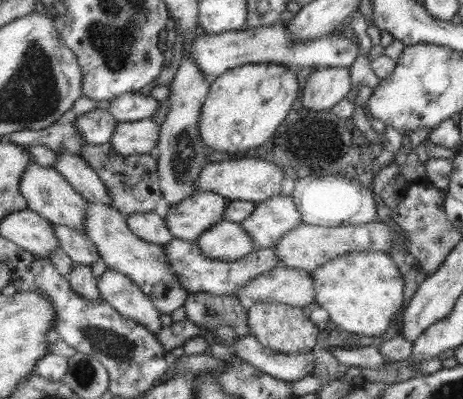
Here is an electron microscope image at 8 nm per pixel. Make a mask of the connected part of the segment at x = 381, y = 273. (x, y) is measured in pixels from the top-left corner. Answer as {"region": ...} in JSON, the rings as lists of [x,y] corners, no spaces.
{"region":[[[372,250],[342,254],[311,272],[314,280],[314,296],[317,304],[326,309],[329,320],[340,329],[352,334],[359,334],[364,339],[378,341],[380,335],[390,328],[396,314],[404,306],[404,278],[389,253]]]}

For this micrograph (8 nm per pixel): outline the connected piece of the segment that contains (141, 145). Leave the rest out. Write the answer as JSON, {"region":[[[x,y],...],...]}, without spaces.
{"region":[[[153,118],[133,122],[118,122],[110,145],[116,153],[125,157],[140,154],[154,154],[161,134],[159,126]]]}

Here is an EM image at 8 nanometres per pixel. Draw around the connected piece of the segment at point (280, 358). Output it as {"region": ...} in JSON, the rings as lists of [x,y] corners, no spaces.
{"region":[[[252,334],[232,342],[231,350],[236,357],[281,381],[296,381],[312,374],[316,362],[314,348],[300,354],[278,353],[262,346]]]}

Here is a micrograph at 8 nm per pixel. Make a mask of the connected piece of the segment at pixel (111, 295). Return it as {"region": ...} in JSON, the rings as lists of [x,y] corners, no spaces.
{"region":[[[108,269],[97,280],[97,287],[100,299],[113,306],[124,318],[135,319],[153,335],[160,332],[162,313],[130,278]]]}

